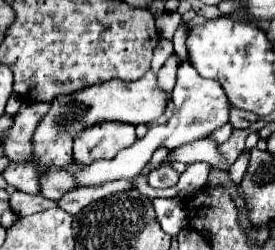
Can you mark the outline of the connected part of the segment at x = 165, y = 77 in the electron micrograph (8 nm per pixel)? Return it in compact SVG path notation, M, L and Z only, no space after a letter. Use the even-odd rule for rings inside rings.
M171 56L171 58L165 62L165 66L159 70L159 74L157 74L159 88L161 88L163 92L167 92L167 94L171 94L171 90L173 90L173 86L175 86L177 68L179 68L179 64L177 64L177 60Z

